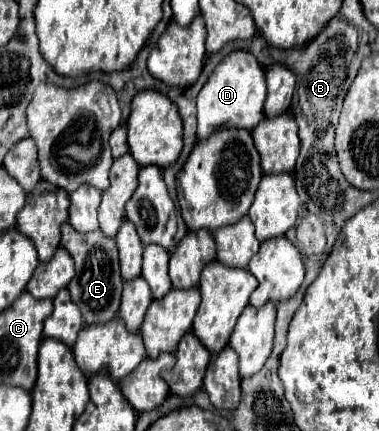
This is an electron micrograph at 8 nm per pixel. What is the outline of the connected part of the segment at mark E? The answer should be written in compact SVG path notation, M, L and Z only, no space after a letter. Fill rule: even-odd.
M68 222L62 226L62 246L70 252L76 264L74 280L70 280L68 290L78 304L84 324L104 324L118 314L120 294L122 294L122 276L118 266L118 248L114 238L108 238L104 232L96 230L90 234L76 232Z

